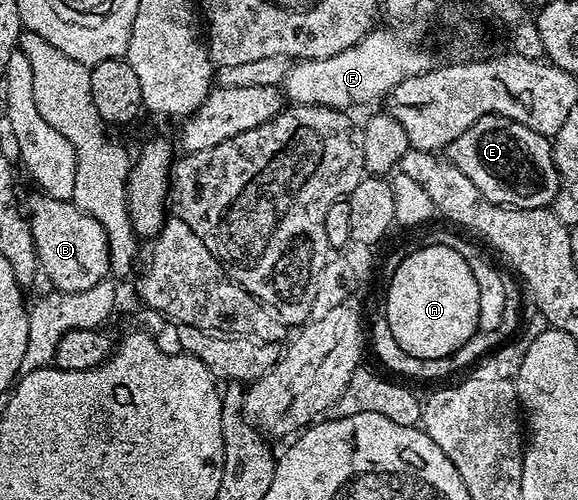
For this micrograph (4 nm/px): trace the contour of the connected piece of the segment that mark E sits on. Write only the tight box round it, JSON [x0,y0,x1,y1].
[446,115,562,209]

